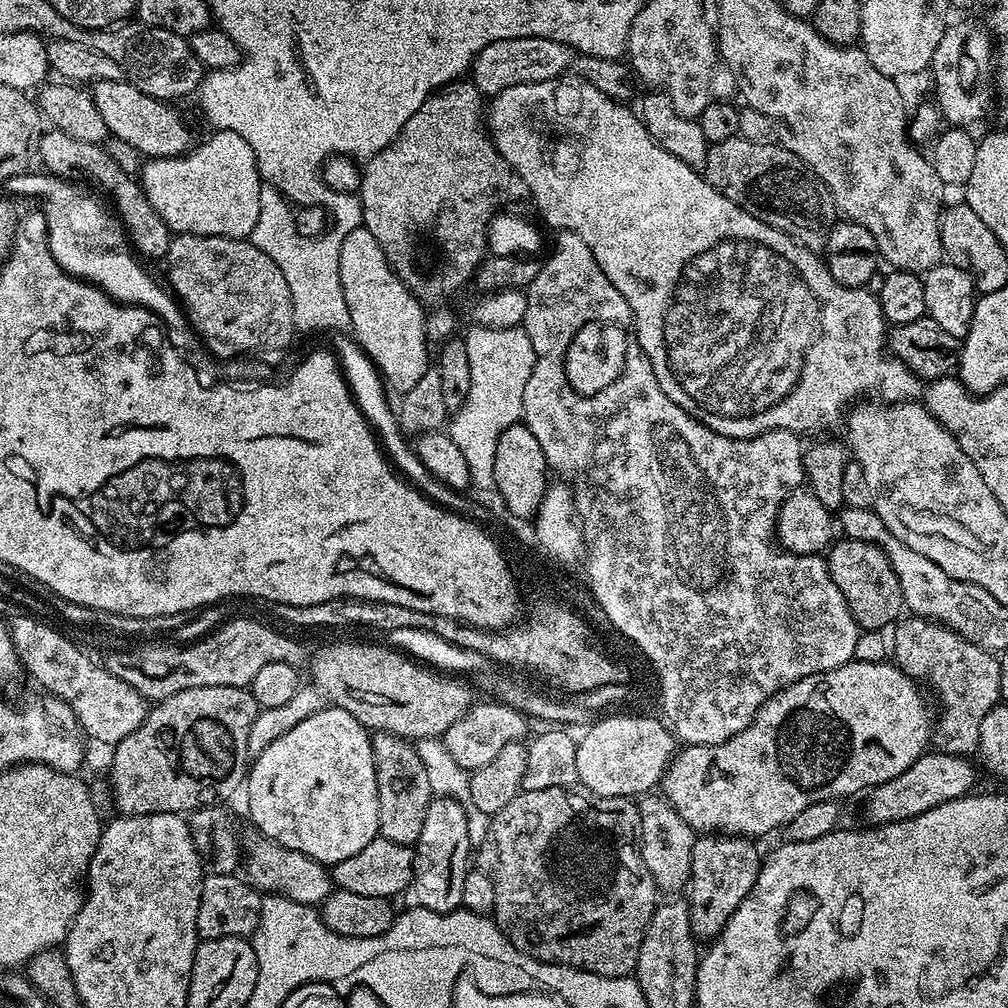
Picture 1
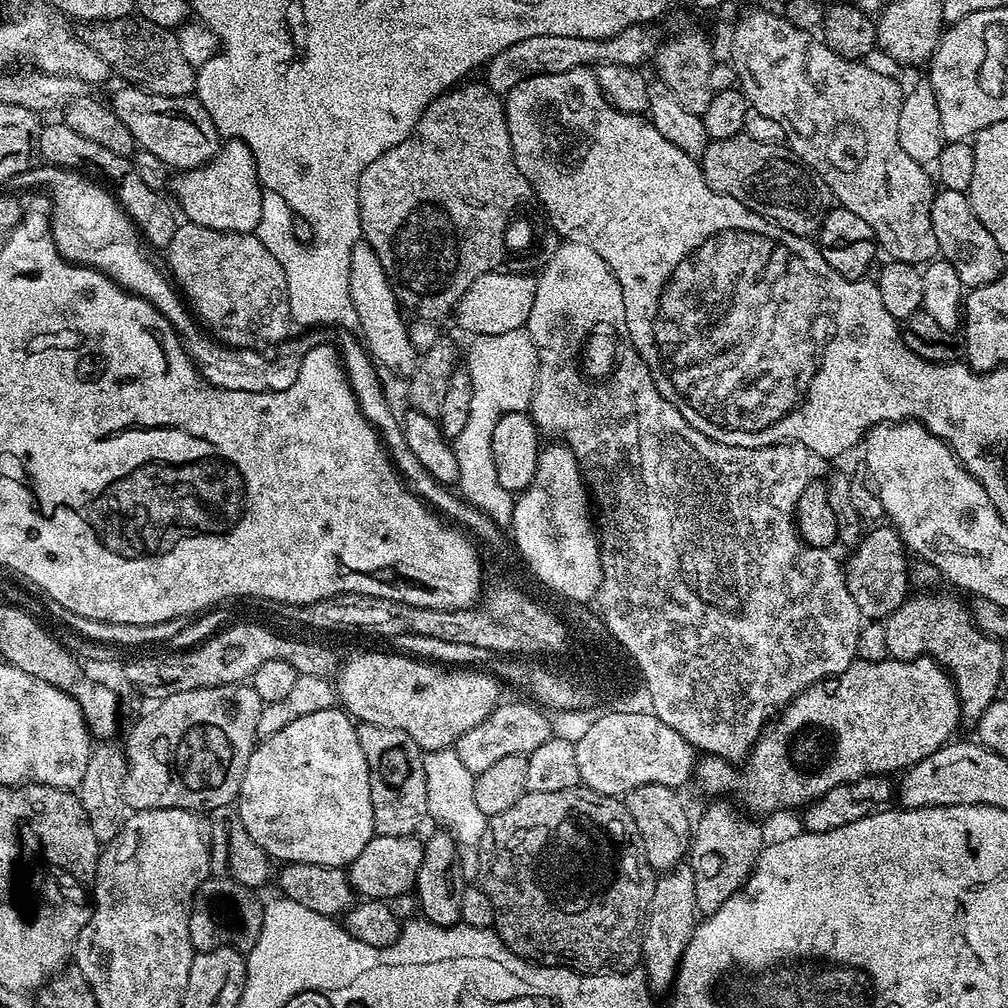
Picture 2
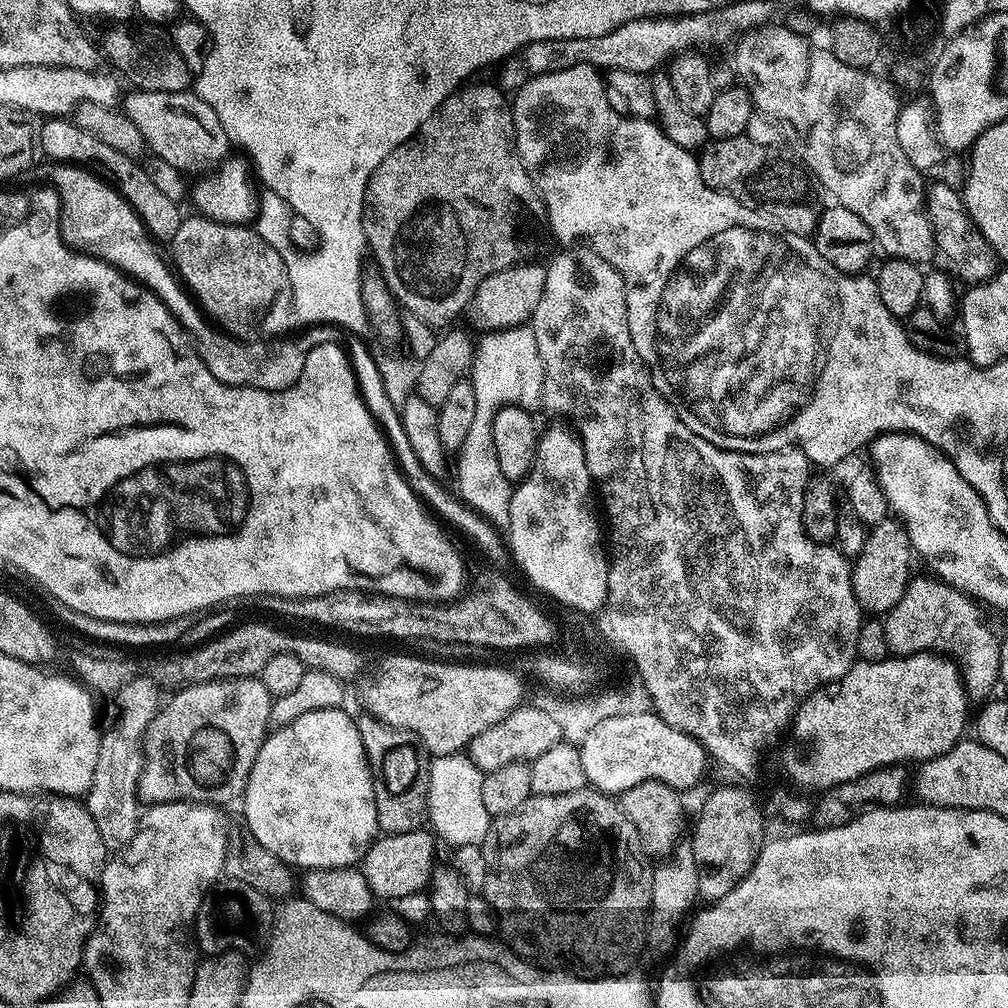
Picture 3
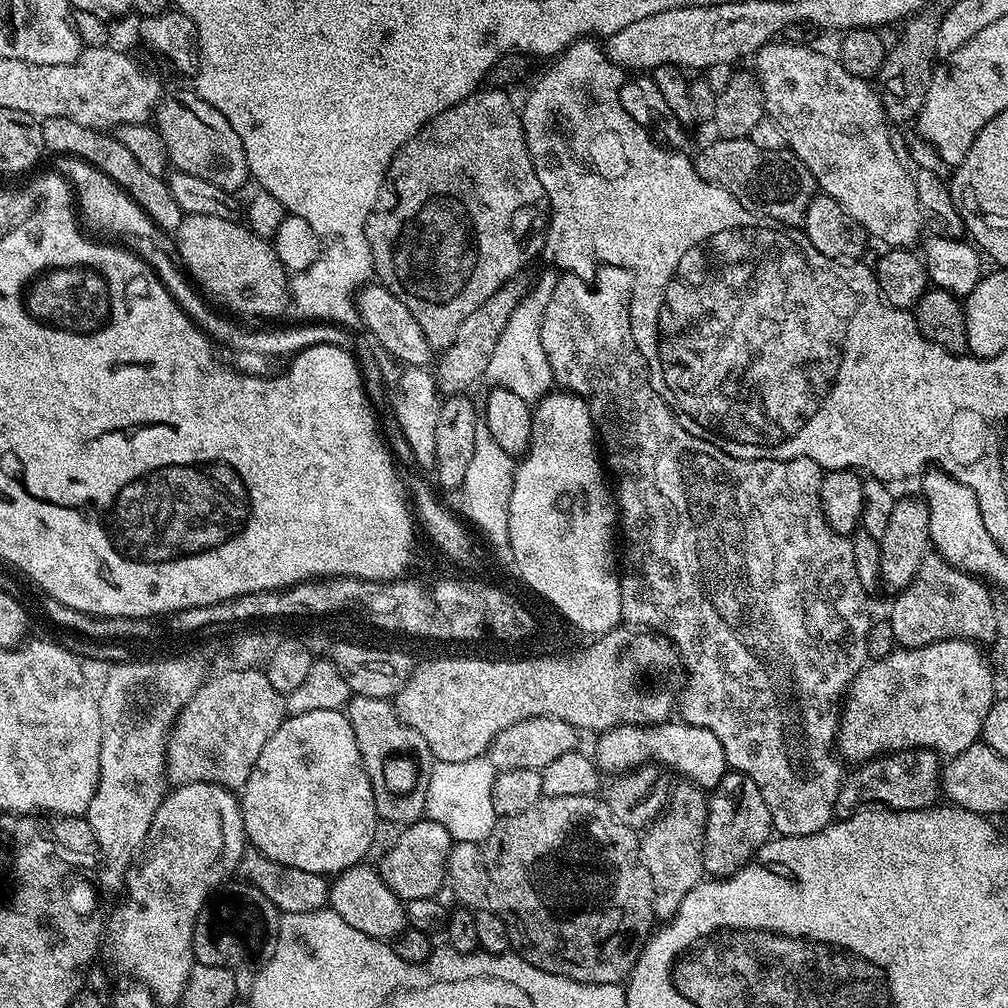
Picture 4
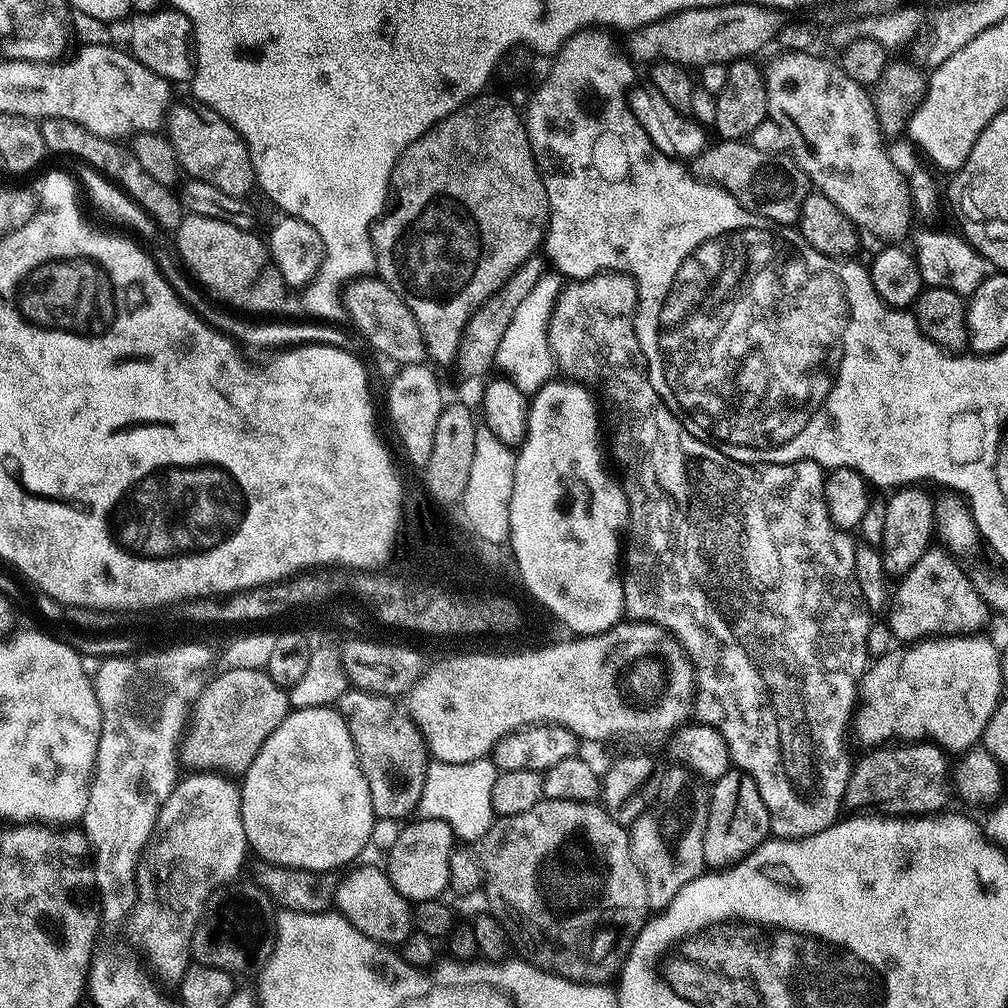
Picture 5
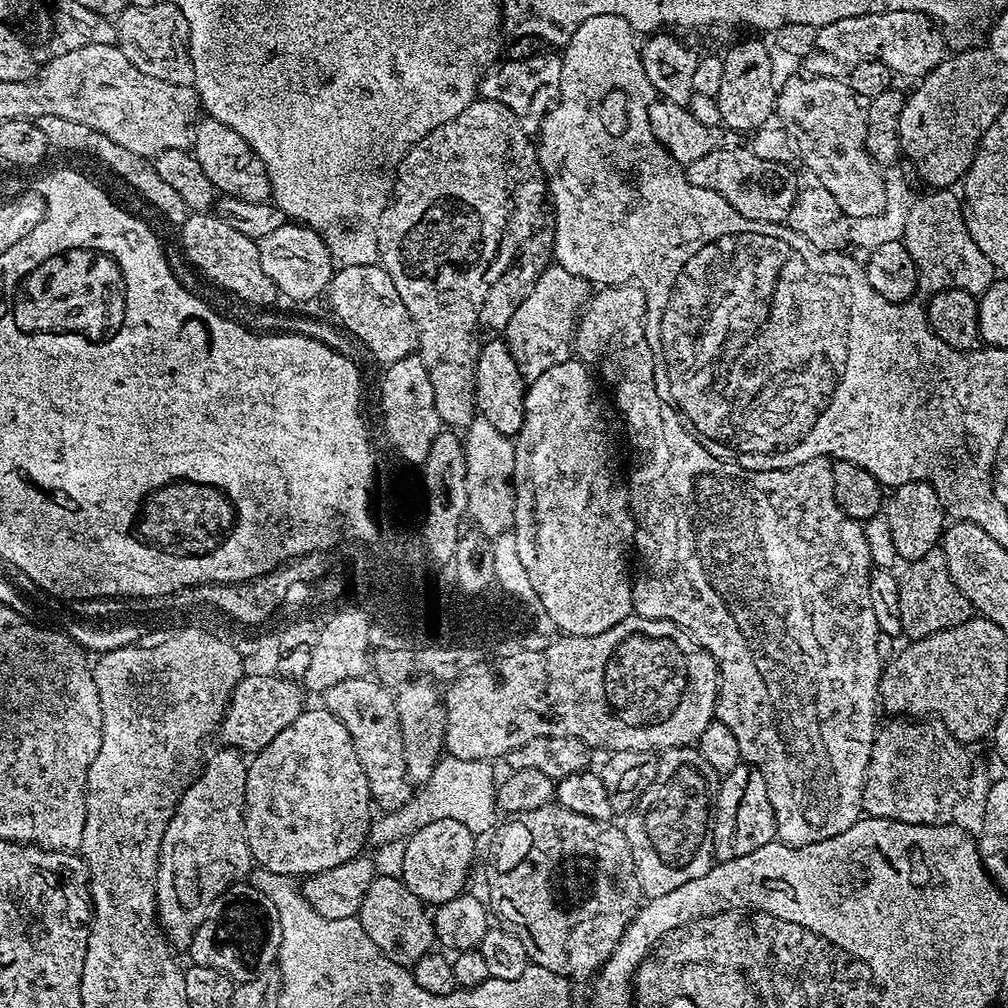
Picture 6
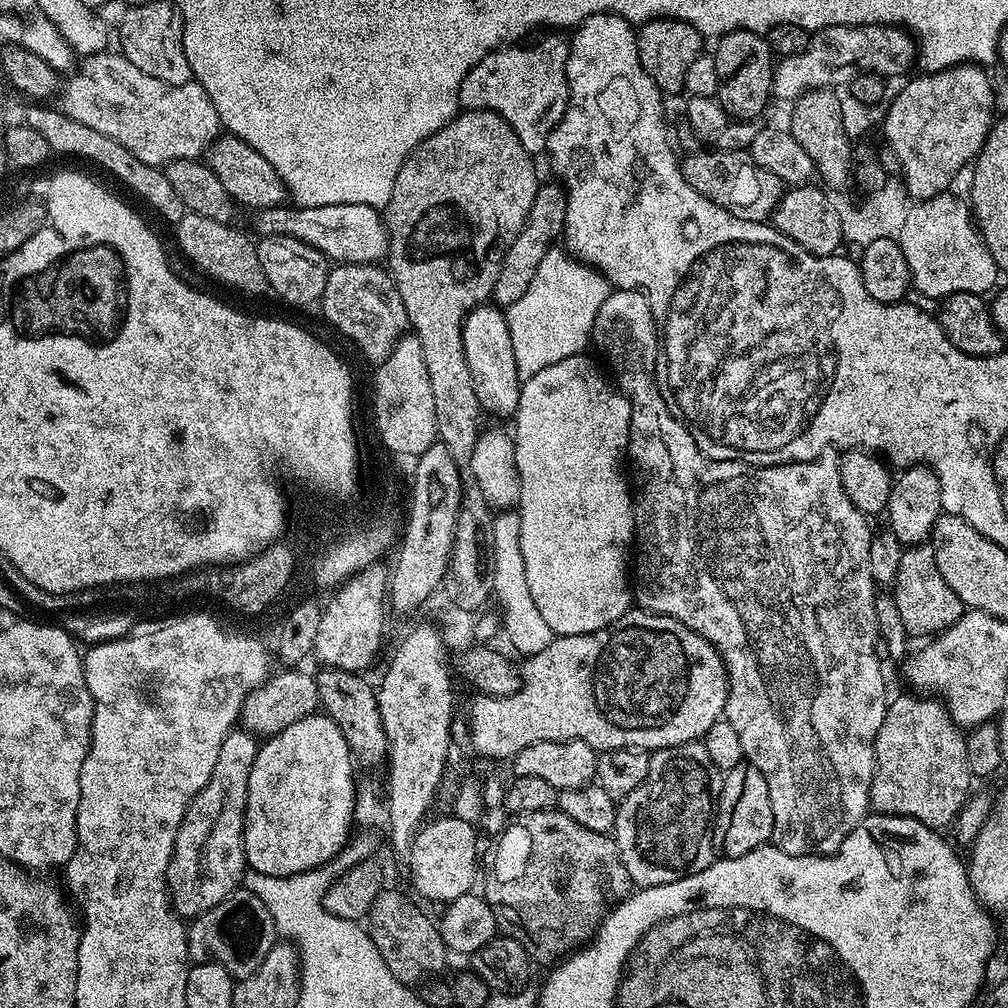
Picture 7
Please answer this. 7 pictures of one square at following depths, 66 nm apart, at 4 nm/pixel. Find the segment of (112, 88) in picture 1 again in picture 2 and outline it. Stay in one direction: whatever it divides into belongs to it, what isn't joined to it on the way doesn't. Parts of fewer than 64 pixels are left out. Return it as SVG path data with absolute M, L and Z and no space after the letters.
M122 86L110 99L110 107L141 149L160 158L169 169L187 170L208 164L220 151L222 137L210 114L200 105L195 95L163 97L148 93L137 86Z

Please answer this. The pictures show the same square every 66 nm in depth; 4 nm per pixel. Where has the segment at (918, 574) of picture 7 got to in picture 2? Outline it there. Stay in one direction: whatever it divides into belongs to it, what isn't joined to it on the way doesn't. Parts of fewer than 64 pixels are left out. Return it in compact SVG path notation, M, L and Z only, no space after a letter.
M920 592L909 595L908 599L894 610L883 621L884 644L888 647L887 655L894 660L917 660L920 656L930 656L939 662L956 686L956 693L960 699L960 715L965 721L979 722L982 714L995 700L998 699L996 687L1002 684L1002 658L1006 655L1006 648L995 636L987 634L976 625L967 603L955 600L952 596L943 596L940 592Z

